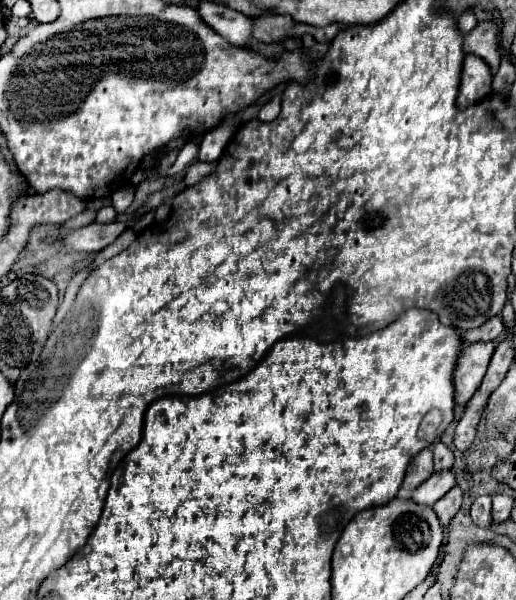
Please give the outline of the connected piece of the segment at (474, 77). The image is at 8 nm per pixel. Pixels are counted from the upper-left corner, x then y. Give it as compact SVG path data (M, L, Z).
M466 56L462 62L462 76L458 88L458 108L464 110L492 94L492 74L486 62L478 56Z

